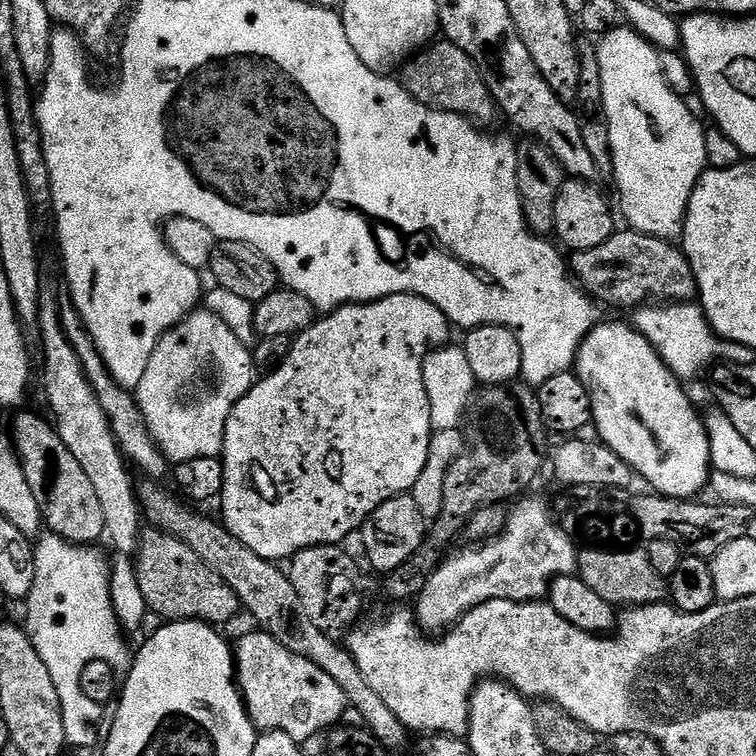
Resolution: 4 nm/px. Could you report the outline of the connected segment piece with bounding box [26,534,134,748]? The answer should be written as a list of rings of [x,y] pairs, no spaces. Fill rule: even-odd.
[[[44,534],[35,541],[36,549],[36,573],[34,574],[34,586],[30,590],[26,601],[28,607],[28,624],[26,623],[26,631],[30,639],[34,642],[34,650],[38,650],[38,655],[42,657],[42,662],[46,662],[46,670],[50,670],[50,679],[54,681],[54,690],[58,690],[58,702],[62,702],[62,722],[66,726],[66,738],[69,742],[75,744],[85,744],[86,747],[92,748],[96,743],[99,745],[102,740],[102,729],[106,724],[106,716],[104,720],[105,705],[98,702],[90,702],[90,698],[86,698],[86,694],[82,694],[82,670],[86,670],[86,666],[90,666],[90,662],[95,660],[107,660],[109,662],[117,662],[116,660],[131,661],[134,656],[134,648],[128,645],[126,637],[126,629],[121,624],[118,614],[115,613],[115,608],[111,600],[111,574],[109,557],[104,557],[99,552],[99,547],[89,546],[87,544],[72,544],[68,540],[63,540],[61,536],[53,536]]]

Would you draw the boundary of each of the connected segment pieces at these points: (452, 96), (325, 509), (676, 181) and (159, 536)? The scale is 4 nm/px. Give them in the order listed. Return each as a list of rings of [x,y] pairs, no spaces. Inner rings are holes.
[[[436,42],[417,52],[403,65],[398,79],[413,98],[437,112],[457,112],[480,126],[488,126],[498,116],[496,101],[486,86],[484,73],[461,48],[453,44]]]
[[[390,294],[381,300],[371,300],[369,304],[345,304],[335,312],[321,315],[306,331],[295,337],[286,362],[257,379],[251,390],[236,403],[234,410],[230,410],[230,418],[226,418],[222,453],[226,482],[218,507],[224,515],[222,524],[228,532],[259,557],[273,562],[288,562],[302,550],[319,544],[343,545],[351,532],[352,535],[359,533],[370,514],[374,514],[382,502],[390,502],[390,498],[411,493],[414,482],[418,482],[418,474],[422,474],[422,466],[426,466],[426,454],[430,454],[434,431],[430,418],[430,398],[424,385],[424,359],[430,352],[445,347],[451,341],[448,339],[452,332],[453,325],[448,323],[446,314],[442,314],[434,302],[418,298],[418,294]]]
[[[617,26],[611,32],[604,33],[598,44],[600,54],[600,73],[602,74],[602,98],[604,99],[604,112],[608,116],[608,129],[610,130],[610,150],[612,151],[612,180],[616,182],[618,196],[620,198],[620,208],[627,224],[633,231],[646,233],[650,236],[656,236],[660,239],[666,239],[670,242],[679,241],[684,233],[684,219],[688,213],[688,203],[694,194],[694,186],[700,180],[708,168],[708,159],[706,158],[706,131],[705,125],[700,125],[700,120],[694,113],[688,109],[689,101],[683,96],[675,93],[667,78],[663,74],[663,62],[661,53],[657,50],[645,36],[640,35],[635,28],[631,26]]]
[[[145,527],[140,533],[140,546],[134,553],[139,589],[149,613],[161,616],[161,621],[202,620],[205,624],[228,624],[242,612],[239,598],[231,586],[211,569],[186,544],[170,533],[155,527]]]

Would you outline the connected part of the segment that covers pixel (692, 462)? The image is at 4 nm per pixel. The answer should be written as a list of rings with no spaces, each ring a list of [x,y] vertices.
[[[631,323],[597,324],[580,344],[574,371],[590,394],[592,422],[598,428],[602,443],[614,450],[622,462],[633,468],[637,477],[652,487],[649,489],[653,493],[675,500],[690,500],[699,497],[699,492],[709,487],[710,469],[713,465],[705,417],[696,413],[696,408],[684,389],[687,387],[680,377],[668,369],[652,343],[636,331]]]

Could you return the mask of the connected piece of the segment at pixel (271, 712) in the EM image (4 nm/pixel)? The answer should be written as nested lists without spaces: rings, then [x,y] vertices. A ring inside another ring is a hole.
[[[255,631],[234,644],[235,681],[253,726],[261,733],[285,732],[298,742],[305,742],[339,725],[344,708],[346,712],[342,686],[326,670],[318,670],[314,662],[291,653],[268,632]]]

